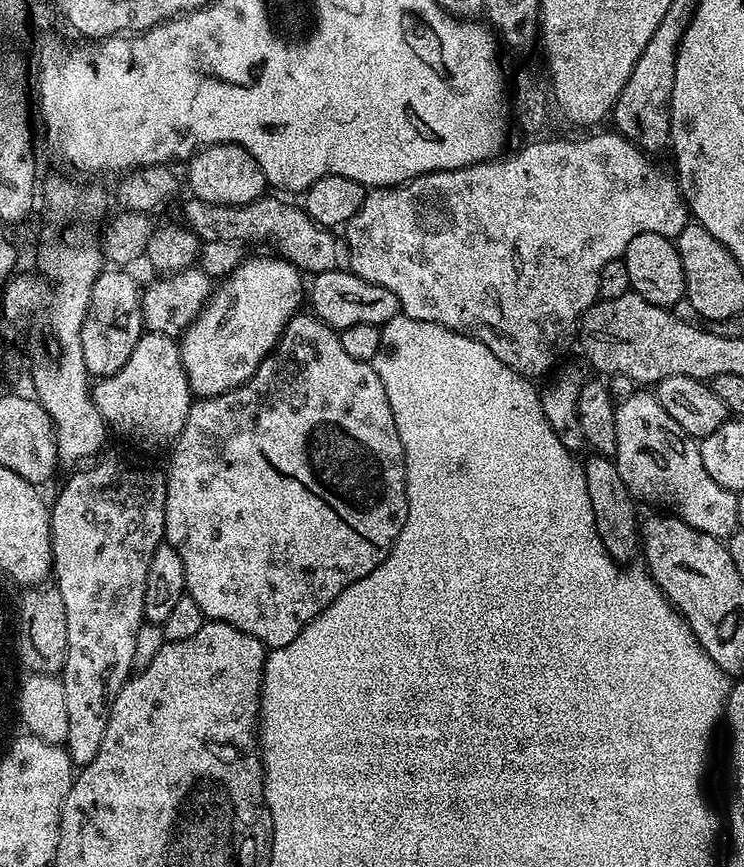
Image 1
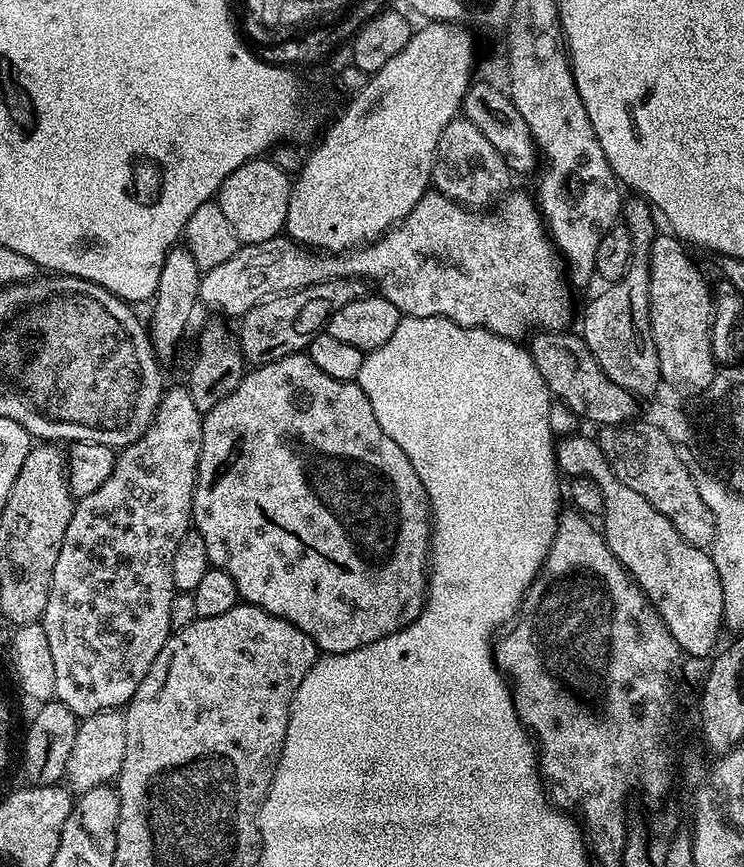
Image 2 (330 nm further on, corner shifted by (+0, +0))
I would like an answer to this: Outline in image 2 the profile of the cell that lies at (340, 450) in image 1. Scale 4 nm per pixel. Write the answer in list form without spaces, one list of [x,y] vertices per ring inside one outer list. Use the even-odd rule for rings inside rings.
[[[296,352],[281,360],[272,360],[245,371],[242,382],[229,396],[222,398],[214,410],[203,413],[202,450],[198,454],[196,485],[192,495],[192,524],[206,542],[209,565],[226,570],[238,586],[240,600],[253,604],[302,630],[316,643],[321,653],[337,656],[350,650],[358,650],[363,644],[378,642],[391,632],[412,624],[424,607],[428,569],[430,567],[430,541],[432,539],[432,509],[428,495],[410,466],[410,458],[402,454],[402,446],[394,442],[378,426],[370,398],[359,383],[330,378],[330,374],[318,370],[304,352]]]

